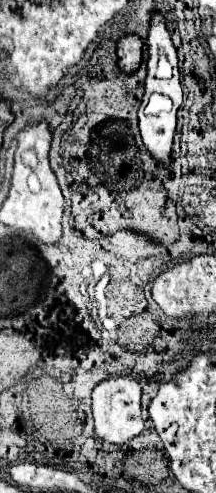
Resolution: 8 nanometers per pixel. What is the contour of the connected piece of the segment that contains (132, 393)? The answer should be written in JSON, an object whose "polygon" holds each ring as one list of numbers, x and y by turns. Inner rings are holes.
{"polygon":[[133,377,105,379,93,389,93,419,95,435,107,443,123,445,143,431,141,419,141,387]]}

